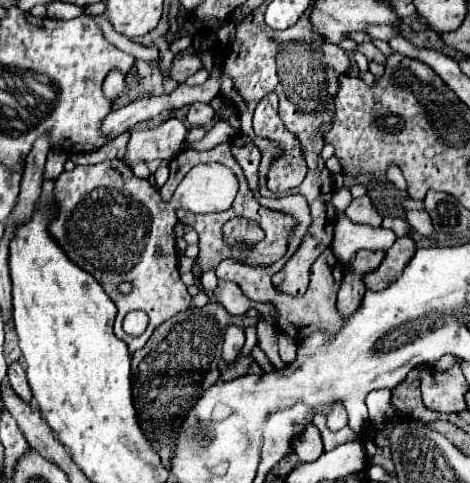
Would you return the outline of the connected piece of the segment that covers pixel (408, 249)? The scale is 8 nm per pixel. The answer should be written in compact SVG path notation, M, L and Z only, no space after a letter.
M401 236L395 240L395 244L387 250L385 260L375 272L369 272L364 275L363 281L367 290L379 291L387 288L395 278L403 272L407 266L409 258L413 258L417 246L409 236Z

